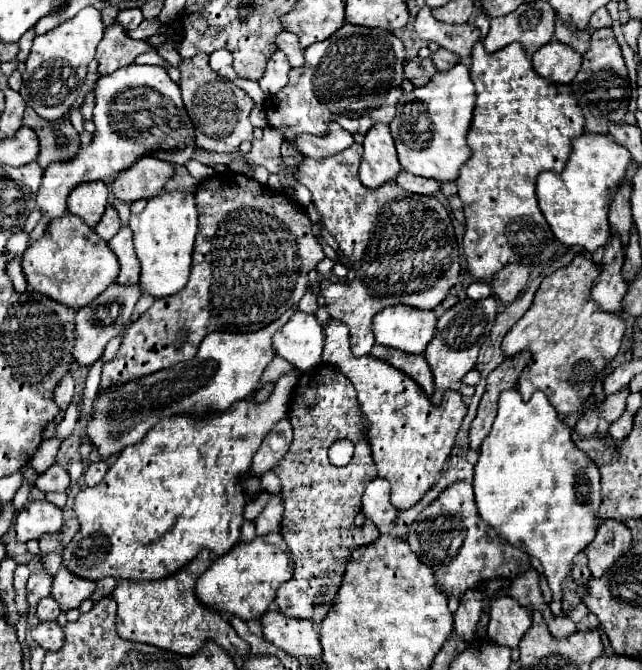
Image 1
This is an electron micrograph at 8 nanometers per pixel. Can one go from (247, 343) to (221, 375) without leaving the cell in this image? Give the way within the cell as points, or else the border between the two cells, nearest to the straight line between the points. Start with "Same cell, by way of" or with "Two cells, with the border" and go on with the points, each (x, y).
Same cell, by way of (239, 359)

